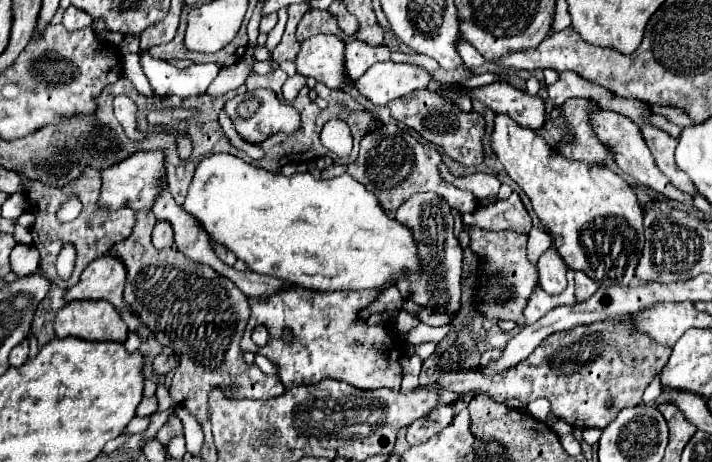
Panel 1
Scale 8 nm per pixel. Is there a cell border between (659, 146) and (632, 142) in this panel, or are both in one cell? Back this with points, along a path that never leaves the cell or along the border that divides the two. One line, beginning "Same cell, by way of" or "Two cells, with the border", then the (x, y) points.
Two cells, with the border (640, 127), (643, 139), (646, 141), (655, 163), (663, 172), (663, 175), (667, 176), (667, 181), (673, 184)

